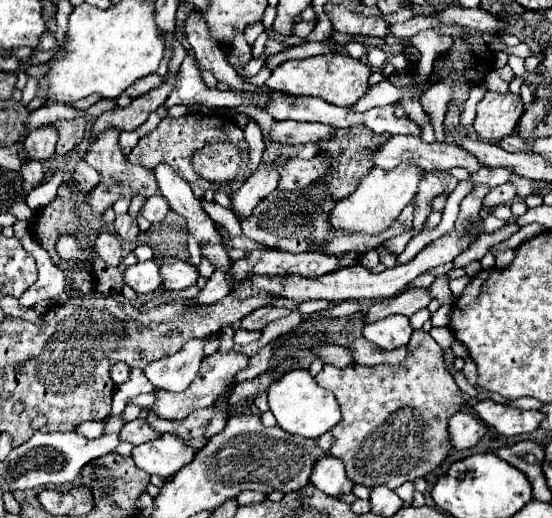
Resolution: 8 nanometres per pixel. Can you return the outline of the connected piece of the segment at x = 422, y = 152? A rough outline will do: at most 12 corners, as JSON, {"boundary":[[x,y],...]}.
{"boundary":[[393,135],[371,161],[393,169],[415,161],[423,171],[483,167],[463,149]]}

